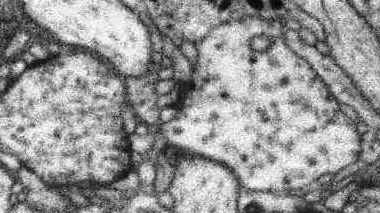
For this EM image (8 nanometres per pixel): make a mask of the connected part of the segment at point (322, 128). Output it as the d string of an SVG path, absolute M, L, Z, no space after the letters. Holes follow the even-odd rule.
M257 17L243 18L239 21L229 20L223 24L219 24L214 30L209 32L205 39L199 39L193 43L193 48L196 50L197 58L194 64L193 72L190 75L190 80L186 84L179 84L184 86L185 93L182 99L176 105L177 114L165 123L157 125L156 133L146 133L144 135L136 135L134 132L130 133L131 141L128 142L128 149L132 153L139 155L147 154L151 149L151 145L158 138L163 137L165 143L175 145L185 150L190 155L200 156L214 160L216 163L223 164L224 167L230 169L231 172L238 178L240 187L244 187L249 191L269 191L277 193L286 193L289 189L299 189L303 185L307 185L314 179L317 179L325 174L335 174L339 171L351 166L355 161L358 161L359 156L359 132L357 127L349 121L345 114L339 111L338 101L329 95L330 91L323 84L322 80L317 78L317 73L301 56L298 56L282 39L282 20L263 20ZM265 36L271 41L271 44L265 51L257 52L251 51L249 42L252 37Z

